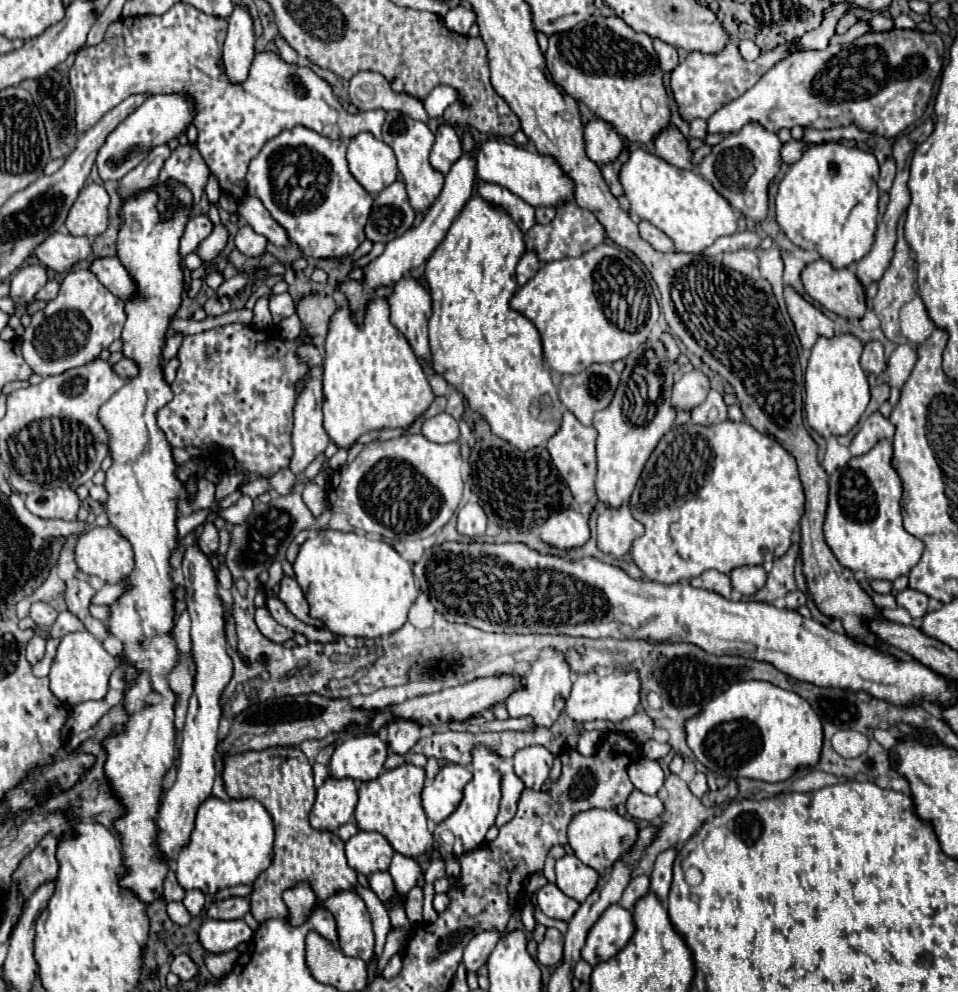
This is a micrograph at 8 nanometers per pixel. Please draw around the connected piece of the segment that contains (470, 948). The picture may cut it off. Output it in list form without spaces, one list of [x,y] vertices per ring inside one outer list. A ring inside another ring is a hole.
[[[490,931],[472,937],[472,941],[464,949],[464,965],[468,973],[478,973],[478,969],[486,963],[490,949],[494,949],[494,945],[498,943],[498,937],[500,933],[490,933]]]

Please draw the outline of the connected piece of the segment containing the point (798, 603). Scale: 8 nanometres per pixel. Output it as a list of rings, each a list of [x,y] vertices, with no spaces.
[[[790,591],[786,597],[784,597],[784,603],[786,603],[786,607],[788,609],[798,609],[798,607],[802,607],[804,603],[806,603],[806,595],[802,593],[802,591]]]

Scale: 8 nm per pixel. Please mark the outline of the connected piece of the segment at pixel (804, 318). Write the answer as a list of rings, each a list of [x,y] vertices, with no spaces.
[[[784,289],[788,315],[796,327],[798,339],[804,349],[812,349],[820,337],[834,337],[834,321],[830,321],[820,309],[804,301],[794,289]]]

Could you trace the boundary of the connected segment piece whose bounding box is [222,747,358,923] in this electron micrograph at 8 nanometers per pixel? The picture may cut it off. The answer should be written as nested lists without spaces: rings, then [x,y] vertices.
[[[266,749],[262,753],[242,753],[230,757],[224,765],[224,785],[232,799],[252,797],[260,801],[274,819],[276,841],[274,841],[274,861],[272,865],[254,881],[254,893],[250,895],[250,911],[258,923],[278,917],[290,919],[290,911],[282,901],[286,889],[308,881],[316,893],[316,903],[320,905],[328,897],[340,891],[356,891],[358,879],[354,869],[348,867],[344,855],[344,843],[334,833],[318,833],[310,827],[308,815],[316,801],[316,787],[312,777],[312,767],[300,749]]]

